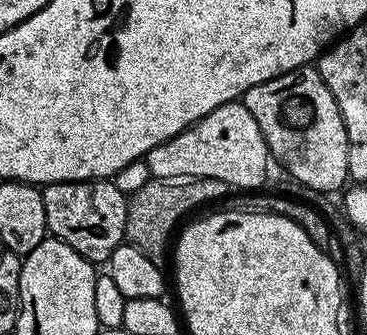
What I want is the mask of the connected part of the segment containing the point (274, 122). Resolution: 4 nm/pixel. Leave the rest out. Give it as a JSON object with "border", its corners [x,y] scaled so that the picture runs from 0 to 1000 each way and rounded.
{"border":[[[858,197],[815,200],[714,254],[692,254],[659,301],[670,325],[692,337],[692,361],[703,361],[703,385],[714,385],[738,472],[763,484],[820,561],[913,576],[951,543],[943,373],[905,269],[877,242]]]}

